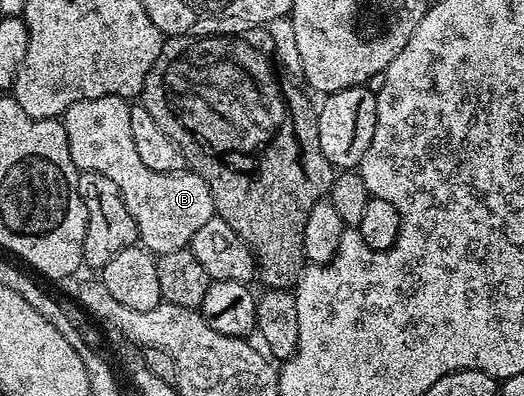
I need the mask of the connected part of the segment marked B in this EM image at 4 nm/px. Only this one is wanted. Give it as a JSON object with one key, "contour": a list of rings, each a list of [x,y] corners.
{"contour":[[[126,97],[83,98],[83,102],[75,102],[66,110],[63,123],[71,162],[81,172],[103,174],[119,186],[123,206],[135,218],[140,247],[148,252],[162,256],[188,248],[195,233],[215,215],[211,190],[200,174],[192,170],[159,174],[159,170],[150,170],[141,161],[131,134],[131,104]]]}

